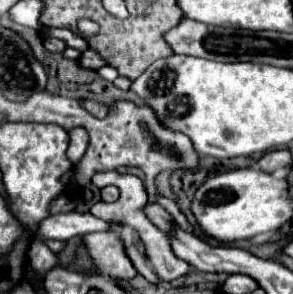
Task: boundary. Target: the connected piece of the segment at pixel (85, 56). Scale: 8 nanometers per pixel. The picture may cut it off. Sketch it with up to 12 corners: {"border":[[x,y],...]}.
{"border":[[86,49],[80,61],[84,67],[100,69],[106,65],[94,49]]}

